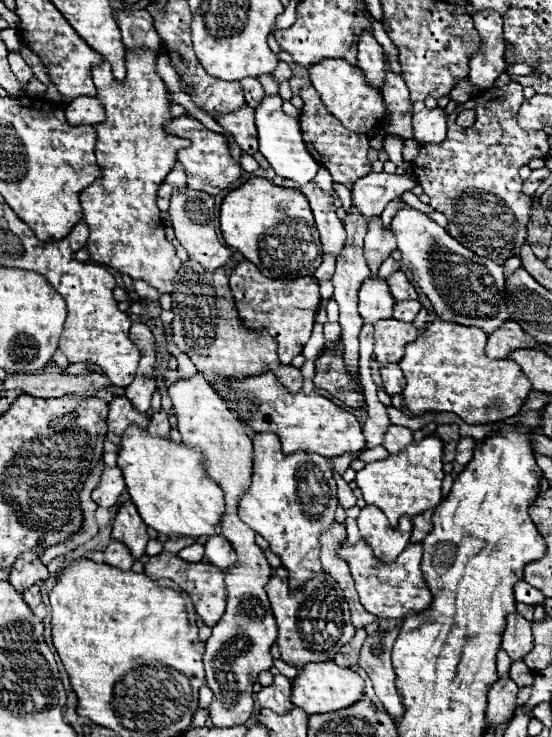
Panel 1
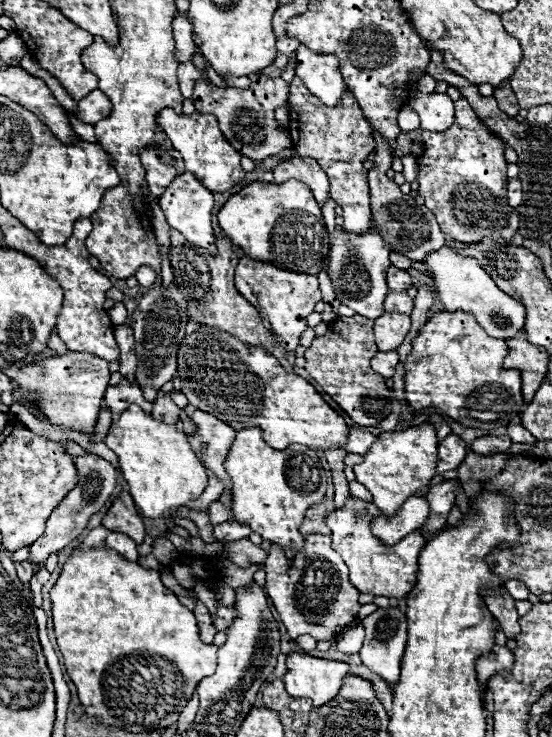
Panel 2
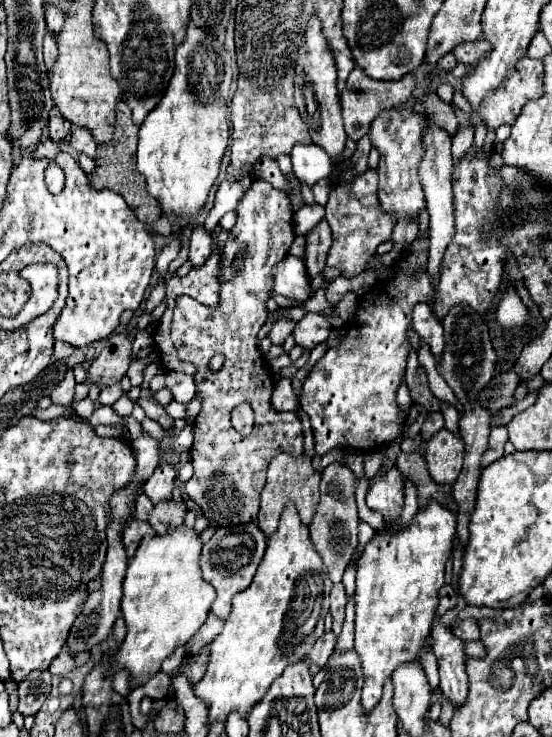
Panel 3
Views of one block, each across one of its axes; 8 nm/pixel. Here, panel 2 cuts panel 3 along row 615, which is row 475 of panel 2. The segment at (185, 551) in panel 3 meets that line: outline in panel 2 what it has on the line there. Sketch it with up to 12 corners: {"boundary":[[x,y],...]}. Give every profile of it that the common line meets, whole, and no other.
{"boundary":[[136,404],[104,442],[144,518],[200,498],[186,434]]}

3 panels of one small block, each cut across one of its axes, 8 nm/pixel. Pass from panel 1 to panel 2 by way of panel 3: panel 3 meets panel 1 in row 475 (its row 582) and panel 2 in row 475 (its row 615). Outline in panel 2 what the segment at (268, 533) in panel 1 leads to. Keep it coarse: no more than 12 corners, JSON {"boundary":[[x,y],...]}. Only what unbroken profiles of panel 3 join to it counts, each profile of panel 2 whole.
{"boundary":[[260,428],[224,462],[232,514],[292,558],[326,494],[312,448],[274,450]]}

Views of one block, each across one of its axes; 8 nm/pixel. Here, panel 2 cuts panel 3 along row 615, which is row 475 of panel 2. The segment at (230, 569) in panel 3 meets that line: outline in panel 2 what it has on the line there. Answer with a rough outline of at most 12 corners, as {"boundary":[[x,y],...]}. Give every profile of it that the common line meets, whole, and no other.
{"boundary":[[194,410],[188,444],[224,484],[218,502],[232,510],[232,480],[224,460],[236,430]]}

